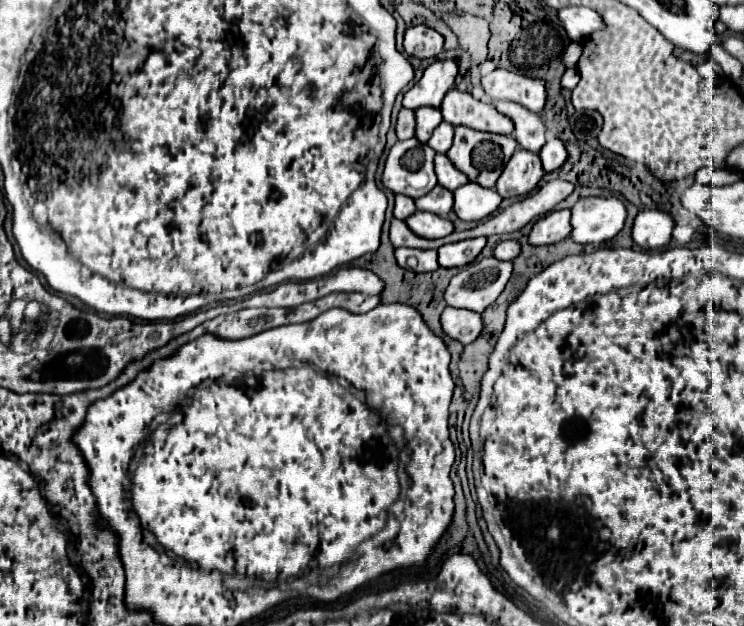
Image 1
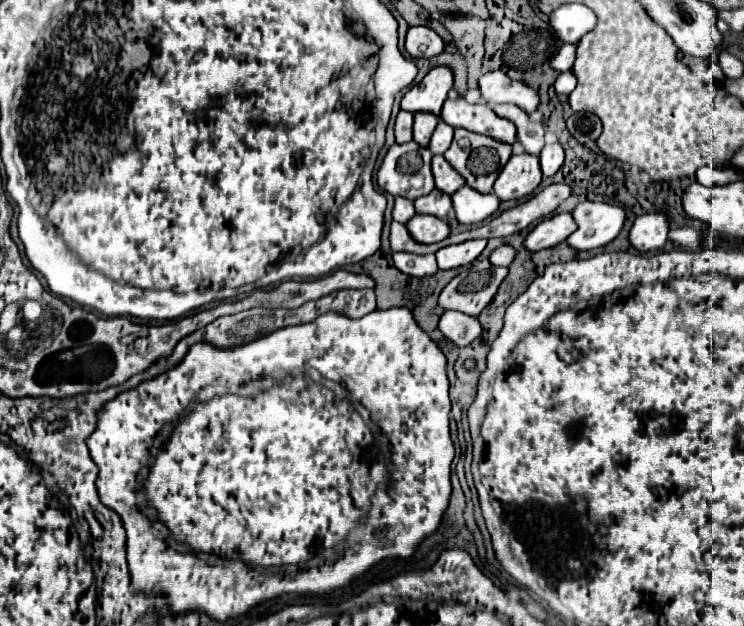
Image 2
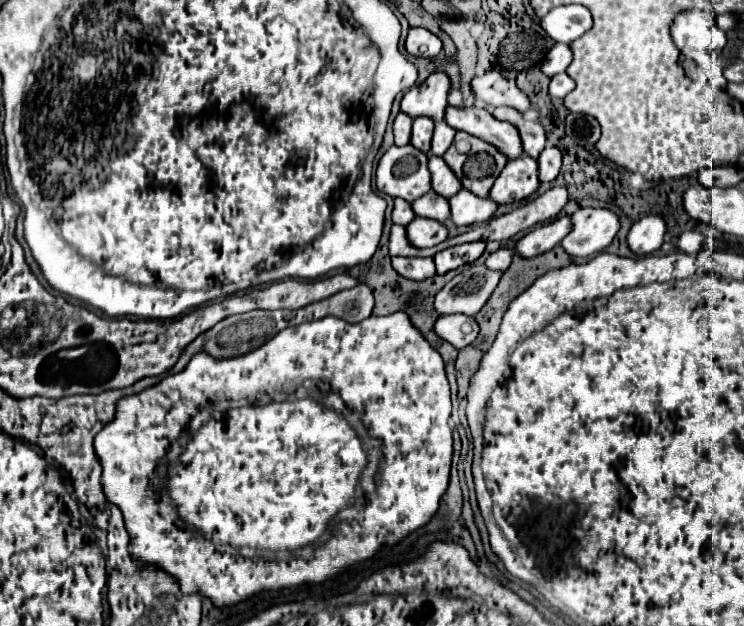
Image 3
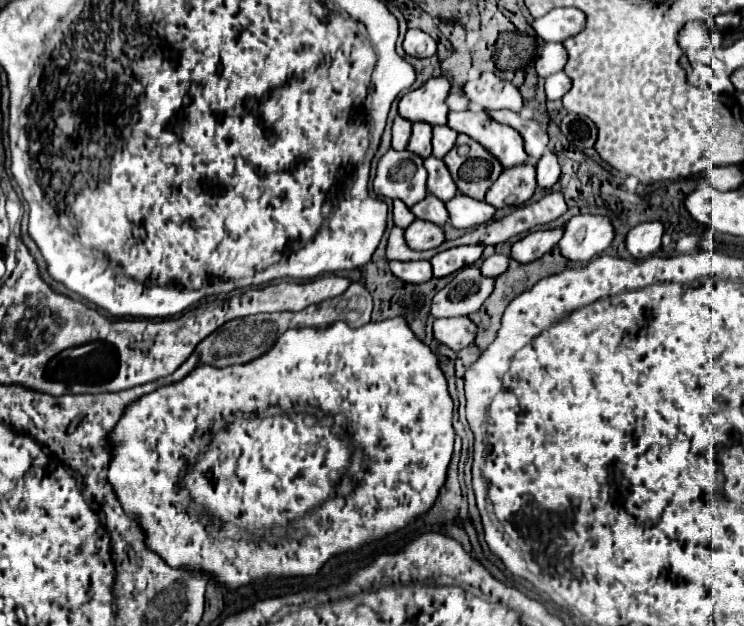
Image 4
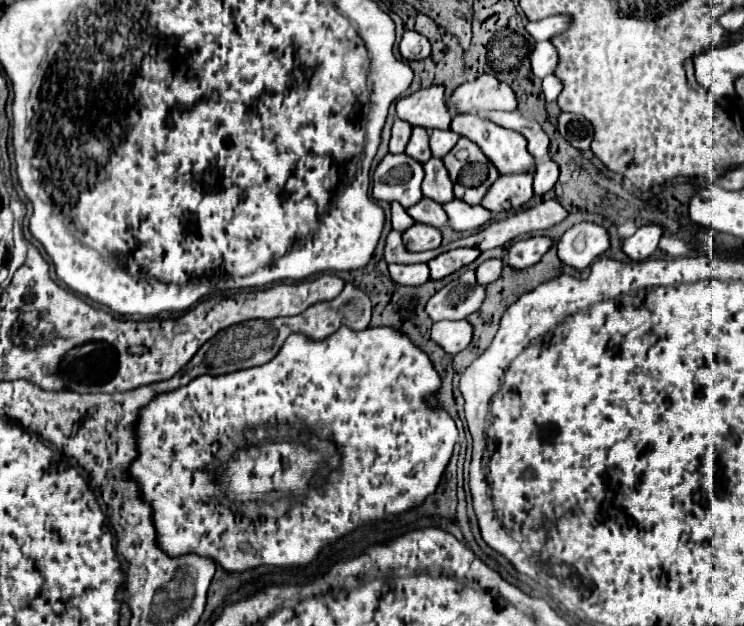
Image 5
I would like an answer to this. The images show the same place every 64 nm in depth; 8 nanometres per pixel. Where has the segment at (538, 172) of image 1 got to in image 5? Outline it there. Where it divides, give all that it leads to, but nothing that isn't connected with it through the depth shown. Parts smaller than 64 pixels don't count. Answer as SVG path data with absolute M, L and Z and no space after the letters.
M532 170L500 176L486 192L482 200L484 208L488 208L494 214L504 212L504 210L518 210L534 196L532 178L534 178Z

